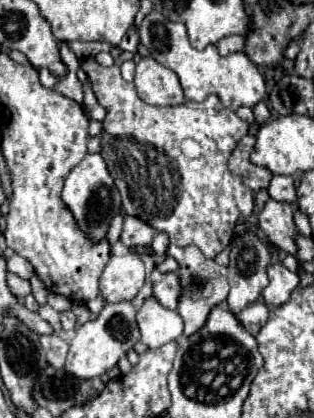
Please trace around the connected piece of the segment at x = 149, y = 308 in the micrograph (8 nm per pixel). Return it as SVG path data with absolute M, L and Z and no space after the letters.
M147 297L139 307L137 327L141 331L141 343L155 349L169 341L175 341L183 335L183 319L179 315L153 315L165 311L153 297Z

